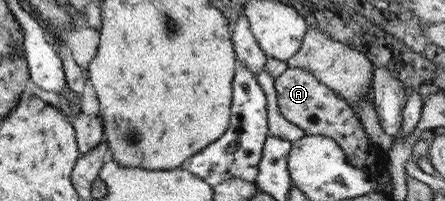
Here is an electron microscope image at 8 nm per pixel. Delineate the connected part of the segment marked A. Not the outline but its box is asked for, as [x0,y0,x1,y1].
[273,68,386,180]

